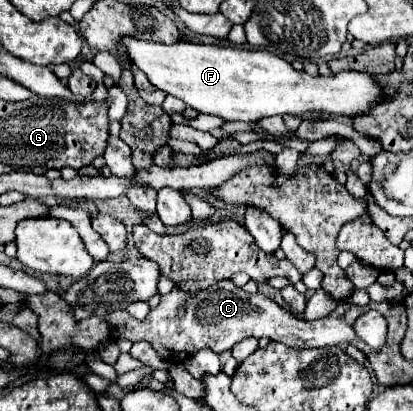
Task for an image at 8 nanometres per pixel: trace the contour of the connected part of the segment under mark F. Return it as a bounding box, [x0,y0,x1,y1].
[121,36,383,122]

